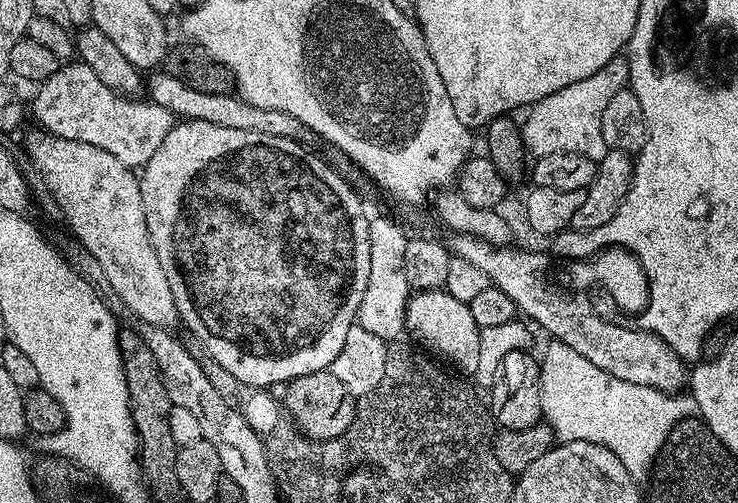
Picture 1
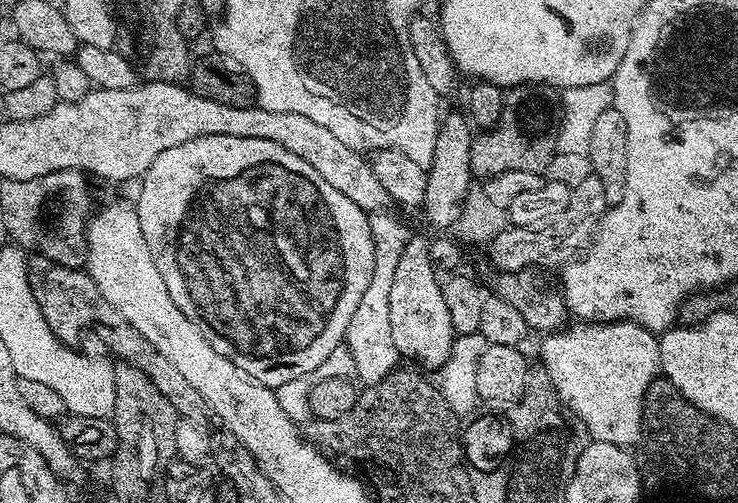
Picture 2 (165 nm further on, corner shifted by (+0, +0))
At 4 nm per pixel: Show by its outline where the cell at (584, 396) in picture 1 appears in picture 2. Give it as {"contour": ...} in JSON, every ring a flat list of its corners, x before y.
{"contour":[[632,320,573,325,543,337,543,371,548,373,561,402,583,422,584,431,592,440,635,445,644,426,644,397,661,375,657,333]]}

